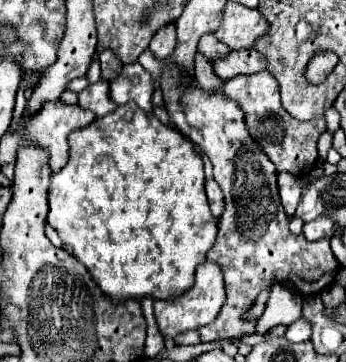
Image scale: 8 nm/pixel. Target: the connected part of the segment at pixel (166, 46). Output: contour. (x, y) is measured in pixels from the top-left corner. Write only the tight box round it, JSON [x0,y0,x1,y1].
[149,22,177,60]

